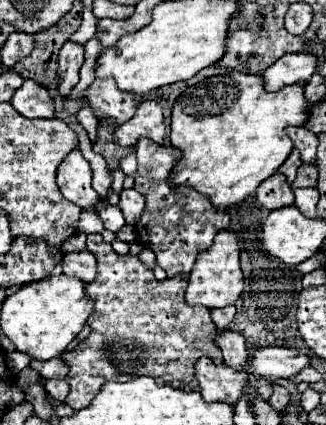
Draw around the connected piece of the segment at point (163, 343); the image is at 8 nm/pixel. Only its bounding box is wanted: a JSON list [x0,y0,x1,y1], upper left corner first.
[61,234,223,409]

